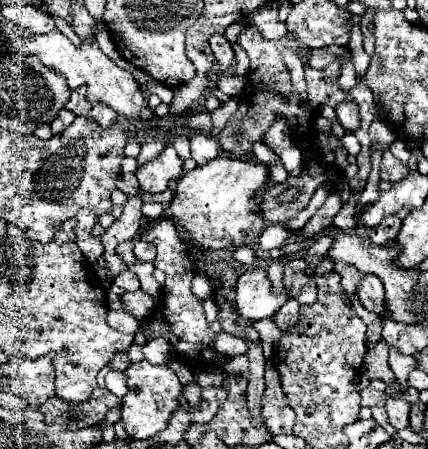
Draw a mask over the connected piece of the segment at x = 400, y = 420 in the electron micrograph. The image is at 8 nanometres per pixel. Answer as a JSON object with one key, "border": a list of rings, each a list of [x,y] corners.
{"border":[[[388,398],[386,412],[388,412],[388,422],[390,422],[396,430],[408,428],[408,424],[410,424],[410,420],[408,420],[410,404],[408,404],[408,402],[404,402],[404,400],[400,400],[400,398]]]}

